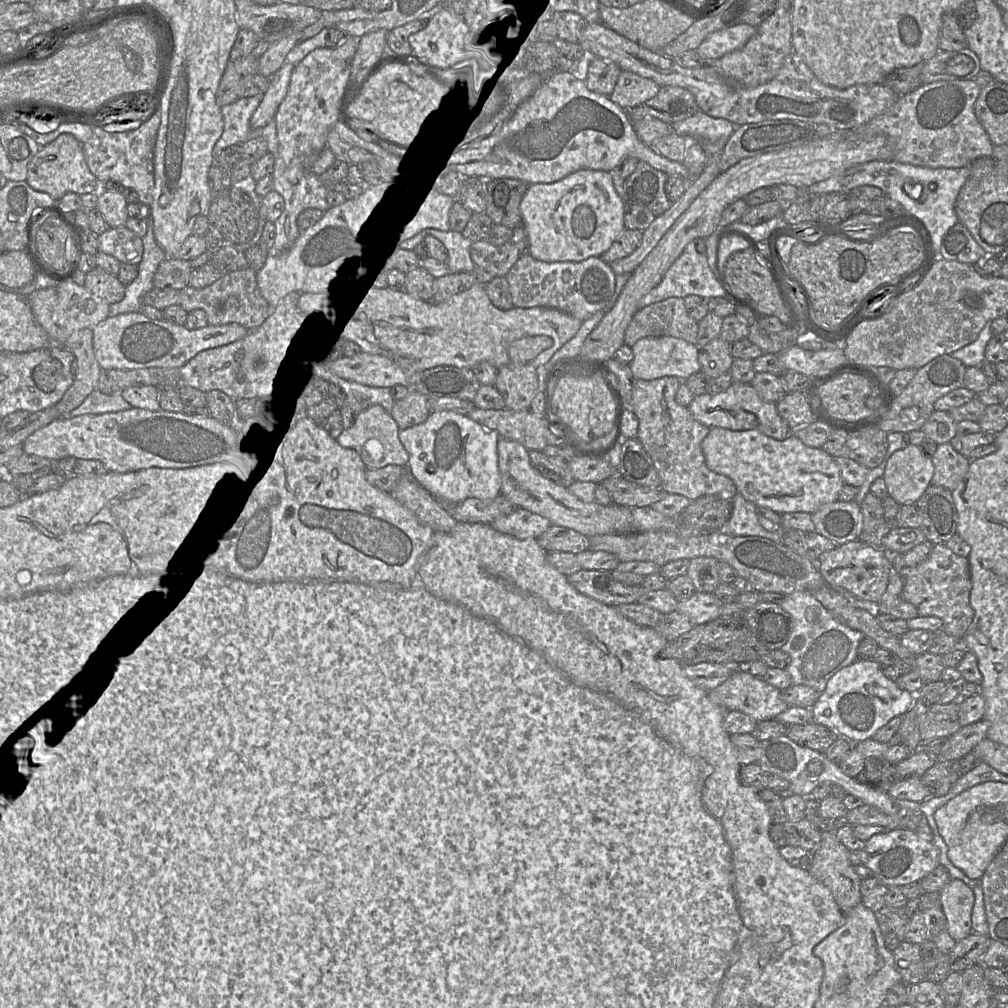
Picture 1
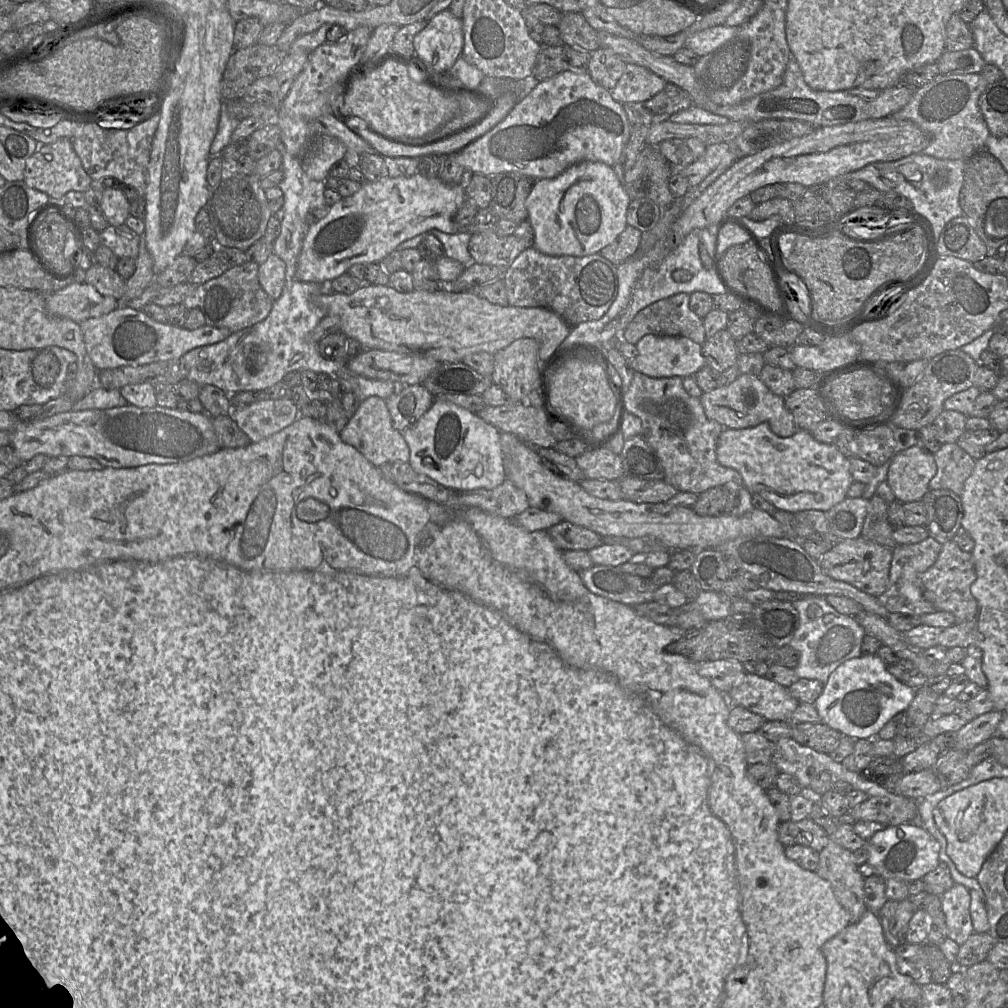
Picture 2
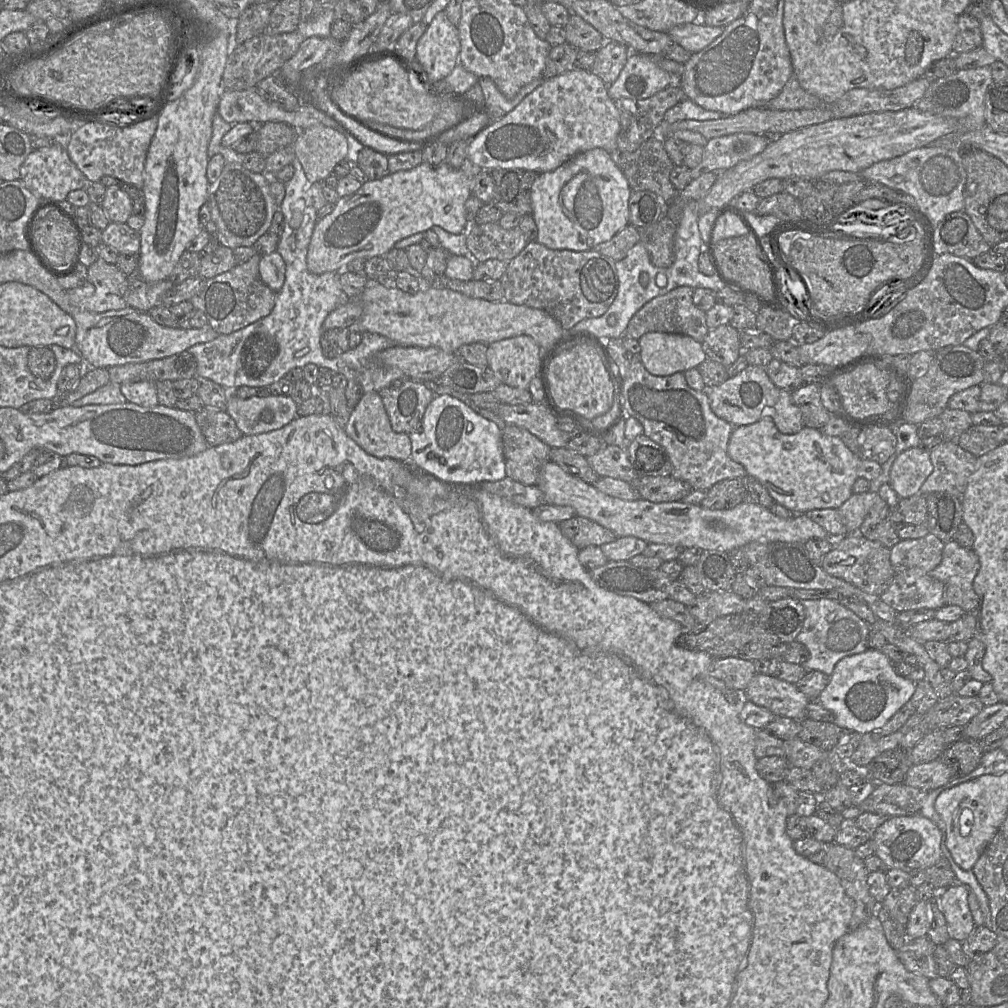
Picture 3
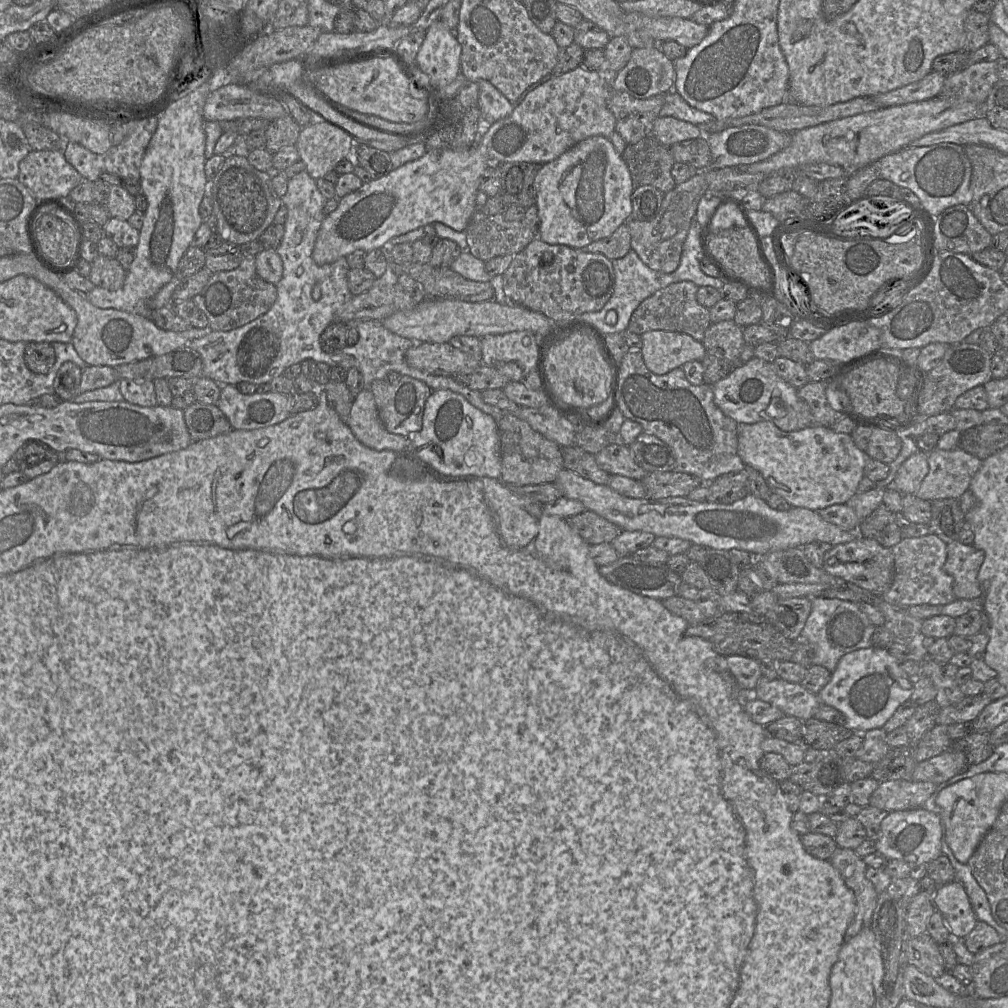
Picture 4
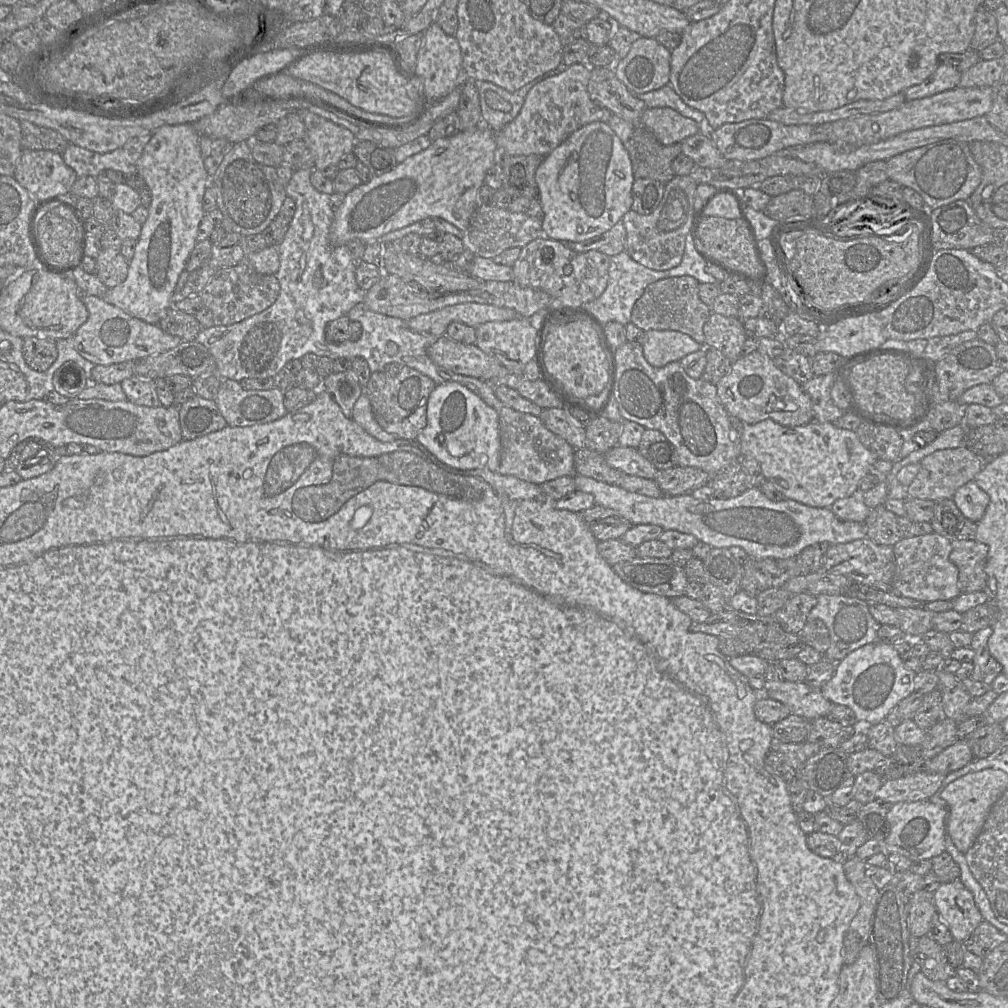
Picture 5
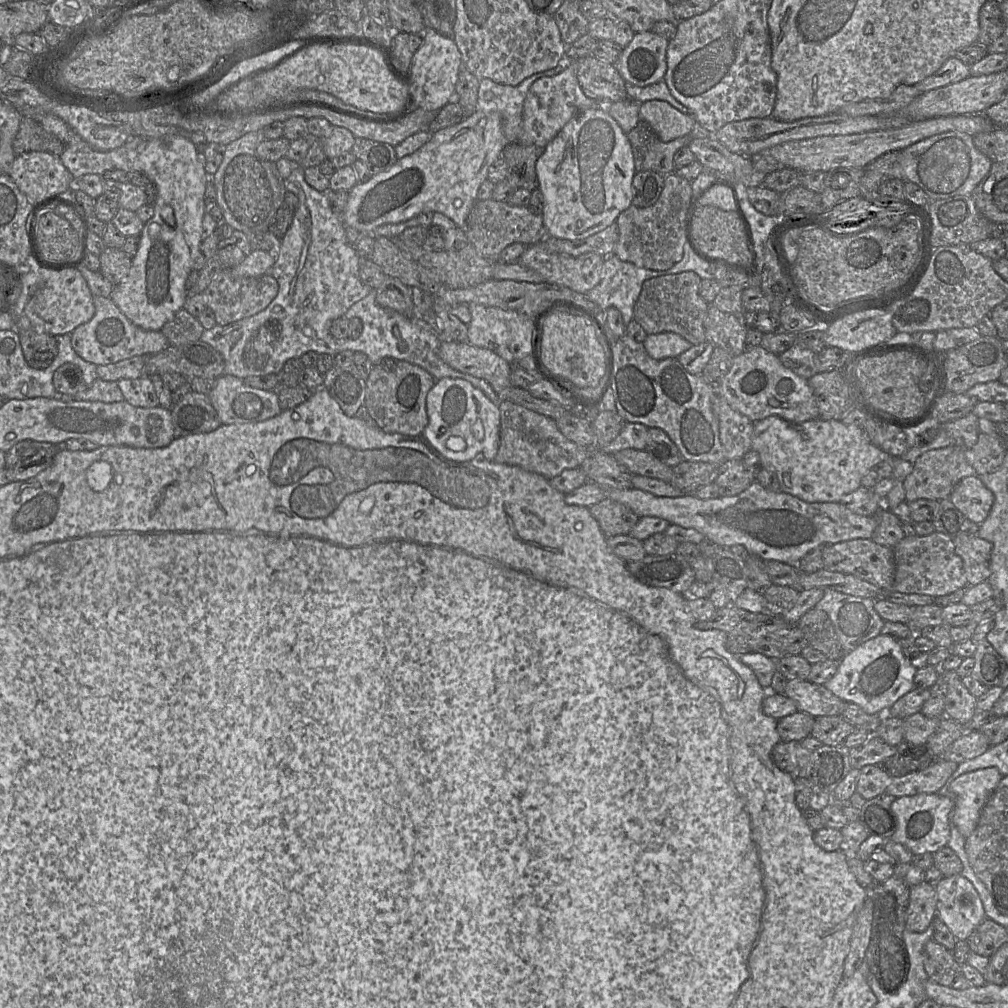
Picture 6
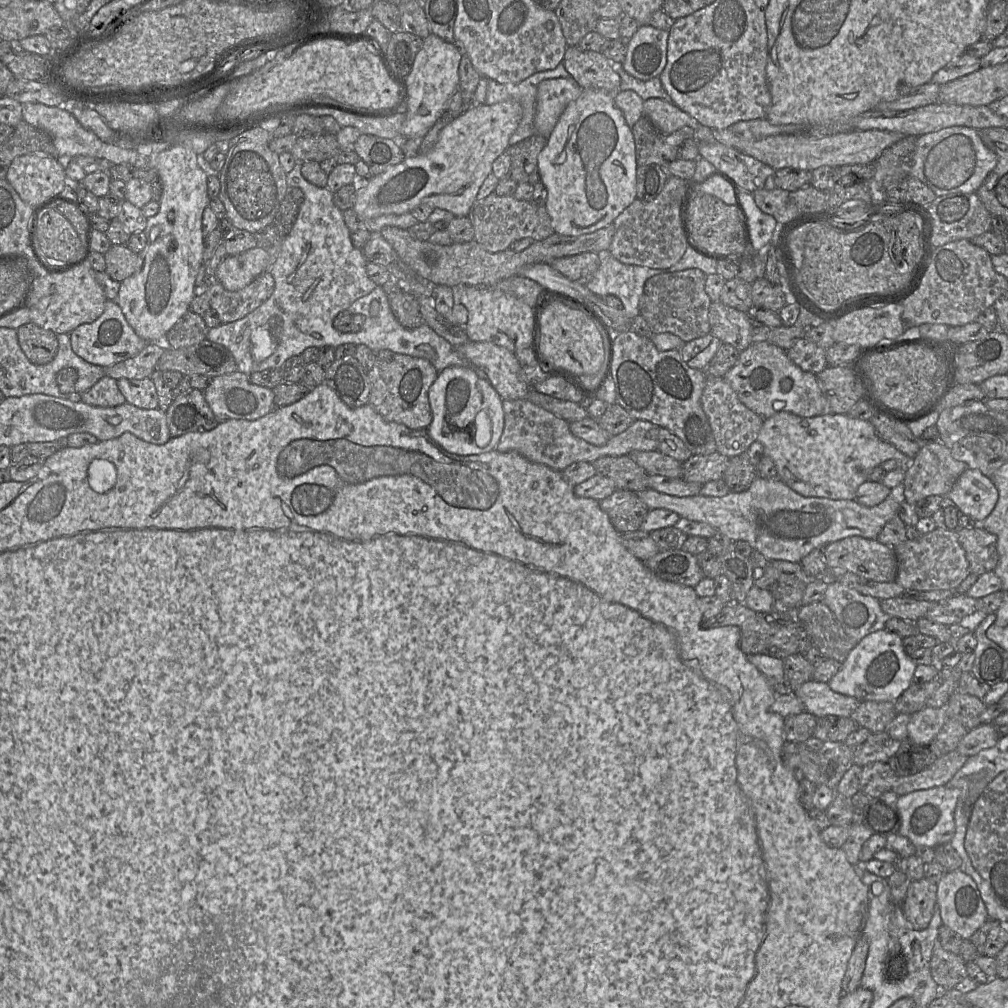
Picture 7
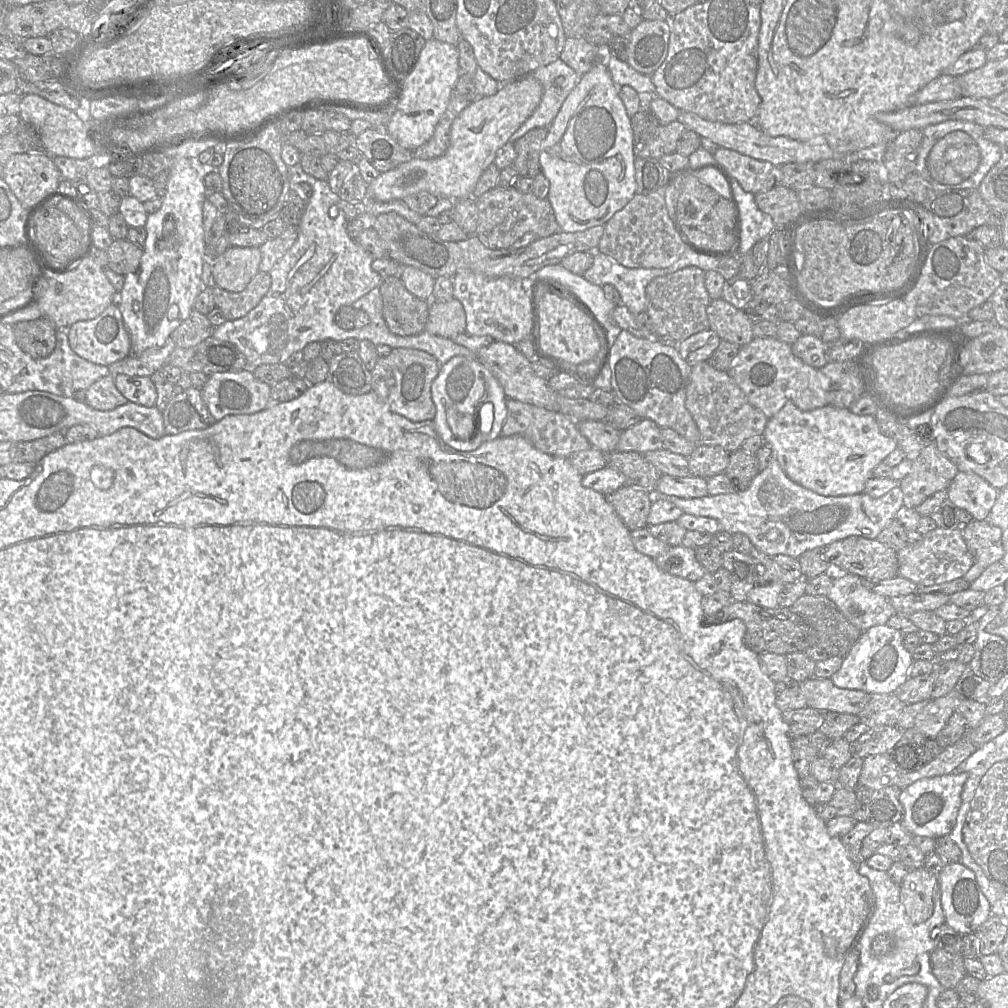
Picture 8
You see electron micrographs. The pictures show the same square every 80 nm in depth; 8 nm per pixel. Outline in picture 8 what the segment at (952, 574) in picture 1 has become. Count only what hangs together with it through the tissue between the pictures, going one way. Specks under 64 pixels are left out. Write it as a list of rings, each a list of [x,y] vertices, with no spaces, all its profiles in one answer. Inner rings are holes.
[[[973,520],[962,532],[974,562],[987,568],[1003,559],[1002,530],[999,527],[988,520]]]

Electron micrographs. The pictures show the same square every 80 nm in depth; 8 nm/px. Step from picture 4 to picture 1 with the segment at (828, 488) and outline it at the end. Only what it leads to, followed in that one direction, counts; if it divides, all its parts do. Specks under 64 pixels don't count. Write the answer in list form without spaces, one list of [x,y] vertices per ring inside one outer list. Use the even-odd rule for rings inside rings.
[[[716,426],[710,428],[701,443],[701,448],[710,470],[729,477],[734,482],[737,492],[746,500],[757,507],[769,508],[779,514],[787,512],[812,514],[821,506],[837,501],[844,485],[834,457],[822,447],[805,445],[792,433],[783,440],[776,440],[755,429],[736,431]]]

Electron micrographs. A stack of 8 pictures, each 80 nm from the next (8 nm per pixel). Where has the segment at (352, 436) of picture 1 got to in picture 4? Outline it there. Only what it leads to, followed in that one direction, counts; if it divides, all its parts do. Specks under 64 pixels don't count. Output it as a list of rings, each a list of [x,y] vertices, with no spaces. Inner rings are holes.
[[[369,389],[354,399],[347,425],[364,446],[376,451],[410,451],[409,438],[389,433],[381,422],[374,395]]]

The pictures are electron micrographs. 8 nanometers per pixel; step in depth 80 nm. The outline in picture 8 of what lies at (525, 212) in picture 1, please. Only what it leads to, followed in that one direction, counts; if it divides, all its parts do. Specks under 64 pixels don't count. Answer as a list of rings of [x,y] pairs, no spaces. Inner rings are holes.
[[[605,59],[596,62],[564,100],[540,148],[541,172],[549,181],[547,199],[562,232],[604,224],[636,194],[631,119]]]

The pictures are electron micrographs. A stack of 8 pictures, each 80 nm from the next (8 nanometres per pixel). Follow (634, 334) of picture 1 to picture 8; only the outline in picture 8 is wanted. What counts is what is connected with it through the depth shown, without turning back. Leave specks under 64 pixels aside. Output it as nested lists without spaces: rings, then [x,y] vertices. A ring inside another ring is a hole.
[[[690,266],[656,277],[649,282],[645,293],[645,312],[652,324],[652,332],[663,342],[677,346],[691,335],[710,328],[707,307],[711,299],[705,287],[705,272],[702,269]]]

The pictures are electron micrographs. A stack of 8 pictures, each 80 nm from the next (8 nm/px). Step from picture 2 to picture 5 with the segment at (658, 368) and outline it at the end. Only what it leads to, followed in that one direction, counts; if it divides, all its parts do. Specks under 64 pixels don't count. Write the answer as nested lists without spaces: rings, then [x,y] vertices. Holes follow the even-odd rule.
[[[649,330],[642,344],[643,355],[653,367],[663,367],[680,361],[686,355],[701,348],[689,335],[674,330]]]

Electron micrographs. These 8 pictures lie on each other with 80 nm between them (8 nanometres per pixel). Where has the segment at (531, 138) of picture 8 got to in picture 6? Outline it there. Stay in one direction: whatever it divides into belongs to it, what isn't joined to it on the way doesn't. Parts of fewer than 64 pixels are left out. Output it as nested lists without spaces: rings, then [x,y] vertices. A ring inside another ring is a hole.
[[[519,142],[506,144],[502,151],[507,163],[505,179],[514,189],[523,188],[532,192],[538,188],[536,162],[544,150],[544,147]]]

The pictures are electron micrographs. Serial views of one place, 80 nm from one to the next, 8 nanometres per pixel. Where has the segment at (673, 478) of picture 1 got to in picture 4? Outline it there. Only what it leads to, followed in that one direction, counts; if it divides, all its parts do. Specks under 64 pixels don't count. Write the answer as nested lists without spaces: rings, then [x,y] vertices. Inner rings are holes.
[[[629,350],[619,365],[616,398],[625,419],[638,422],[644,432],[656,436],[669,446],[675,459],[674,471],[696,476],[702,483],[709,483],[722,474],[741,471],[746,467],[738,454],[738,424],[717,407],[712,386],[706,383],[691,384],[682,367],[656,375],[646,367],[641,352]]]

